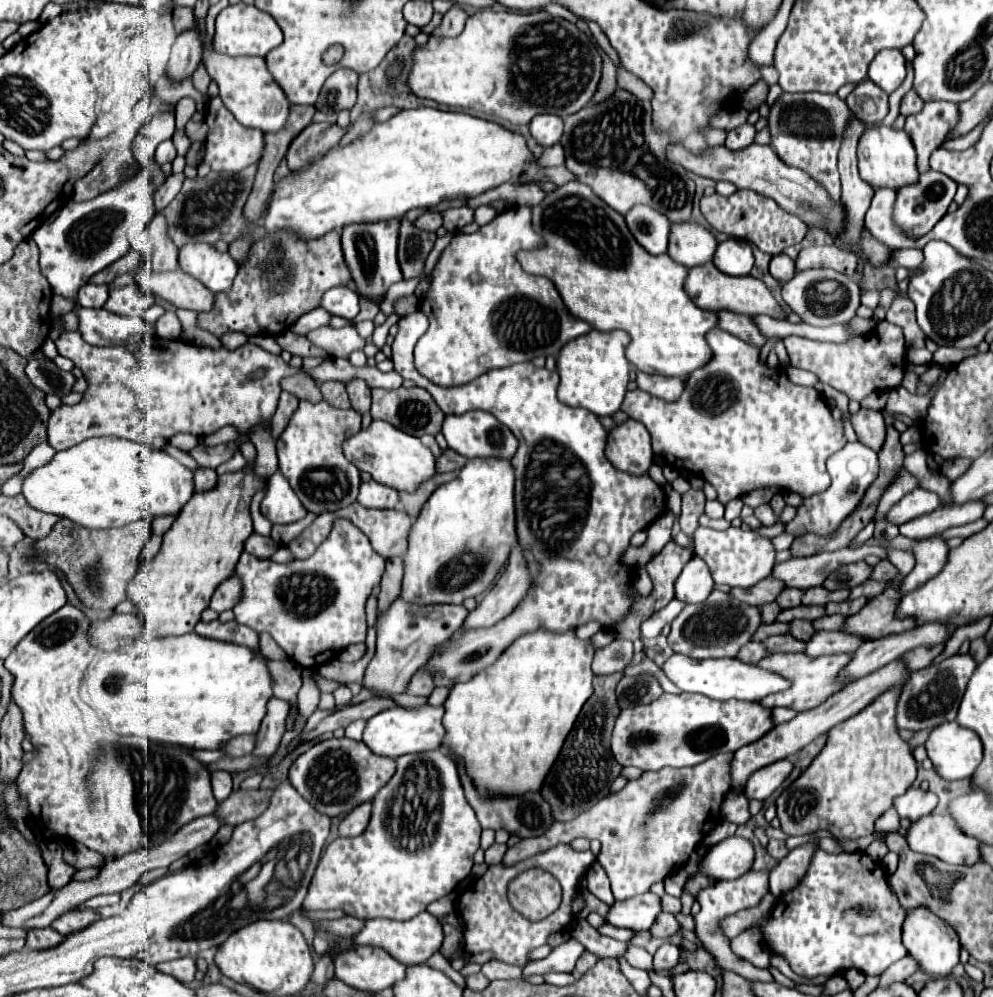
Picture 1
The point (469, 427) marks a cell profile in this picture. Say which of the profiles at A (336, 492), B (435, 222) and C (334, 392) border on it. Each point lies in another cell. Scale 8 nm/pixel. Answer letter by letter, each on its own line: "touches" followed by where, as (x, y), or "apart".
A: apart
B: apart
C: apart

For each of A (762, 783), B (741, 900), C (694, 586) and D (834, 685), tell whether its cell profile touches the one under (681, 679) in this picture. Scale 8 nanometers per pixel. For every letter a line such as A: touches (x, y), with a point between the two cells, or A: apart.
A: apart
B: apart
C: apart
D: touches (776, 673)

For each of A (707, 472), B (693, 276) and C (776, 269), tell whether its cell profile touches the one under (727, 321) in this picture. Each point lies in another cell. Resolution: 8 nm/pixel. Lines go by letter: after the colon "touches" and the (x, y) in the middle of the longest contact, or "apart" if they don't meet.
A: touches (738, 337)
B: touches (735, 312)
C: apart

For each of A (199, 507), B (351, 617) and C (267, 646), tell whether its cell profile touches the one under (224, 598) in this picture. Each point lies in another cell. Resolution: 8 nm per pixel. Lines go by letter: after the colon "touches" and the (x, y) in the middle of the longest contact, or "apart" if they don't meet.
A: touches (217, 588)
B: touches (242, 589)
C: apart

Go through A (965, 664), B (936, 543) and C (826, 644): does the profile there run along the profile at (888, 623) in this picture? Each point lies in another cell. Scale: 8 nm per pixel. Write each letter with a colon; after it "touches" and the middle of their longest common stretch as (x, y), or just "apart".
A: apart
B: touches (900, 587)
C: touches (855, 633)

